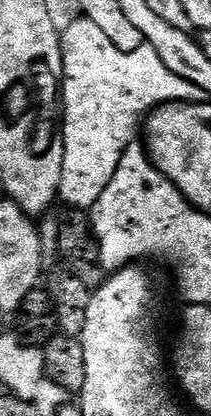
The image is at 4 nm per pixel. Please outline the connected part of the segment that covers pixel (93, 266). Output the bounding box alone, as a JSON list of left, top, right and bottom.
[40,206,104,302]

